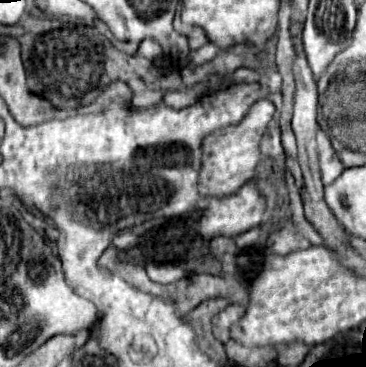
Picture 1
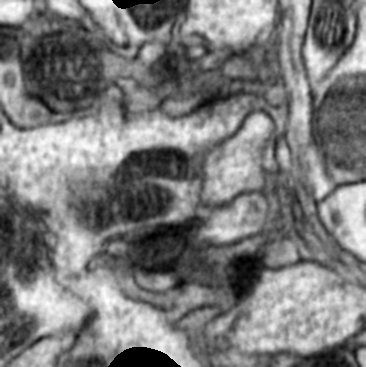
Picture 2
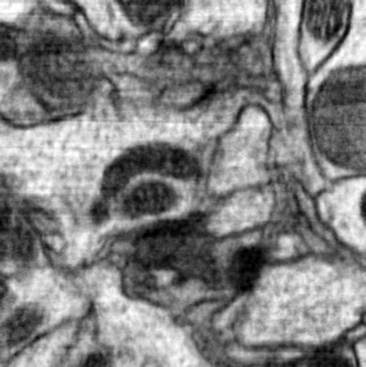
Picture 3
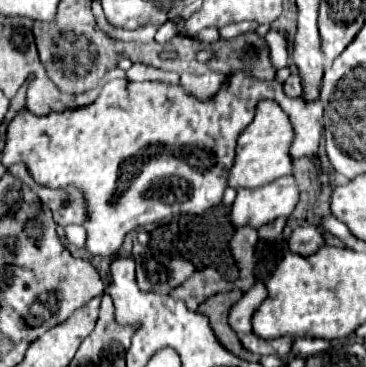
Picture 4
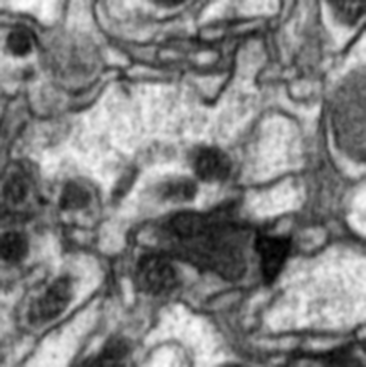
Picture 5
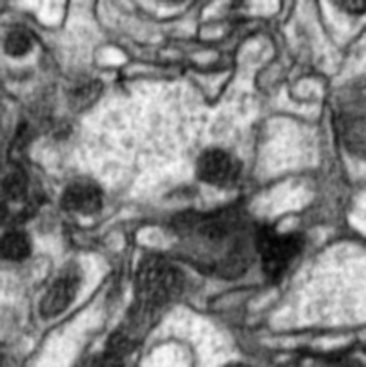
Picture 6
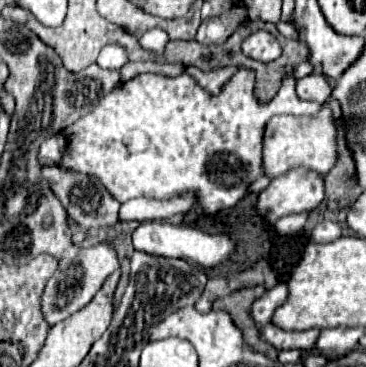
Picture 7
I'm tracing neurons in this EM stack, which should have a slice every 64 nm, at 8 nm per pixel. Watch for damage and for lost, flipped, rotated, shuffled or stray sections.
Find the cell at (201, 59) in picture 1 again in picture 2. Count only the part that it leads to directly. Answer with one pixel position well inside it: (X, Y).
(216, 58)

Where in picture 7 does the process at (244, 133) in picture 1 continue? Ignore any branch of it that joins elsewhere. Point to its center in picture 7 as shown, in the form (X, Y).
(289, 143)

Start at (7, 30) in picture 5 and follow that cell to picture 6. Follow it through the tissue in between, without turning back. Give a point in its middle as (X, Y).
(28, 73)

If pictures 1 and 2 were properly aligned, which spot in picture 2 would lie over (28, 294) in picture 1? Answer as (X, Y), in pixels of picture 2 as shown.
(16, 295)

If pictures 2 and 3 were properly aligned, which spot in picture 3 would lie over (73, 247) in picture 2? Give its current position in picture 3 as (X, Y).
(69, 245)

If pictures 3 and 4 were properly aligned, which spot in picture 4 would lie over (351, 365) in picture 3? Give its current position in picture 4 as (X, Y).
(362, 359)

